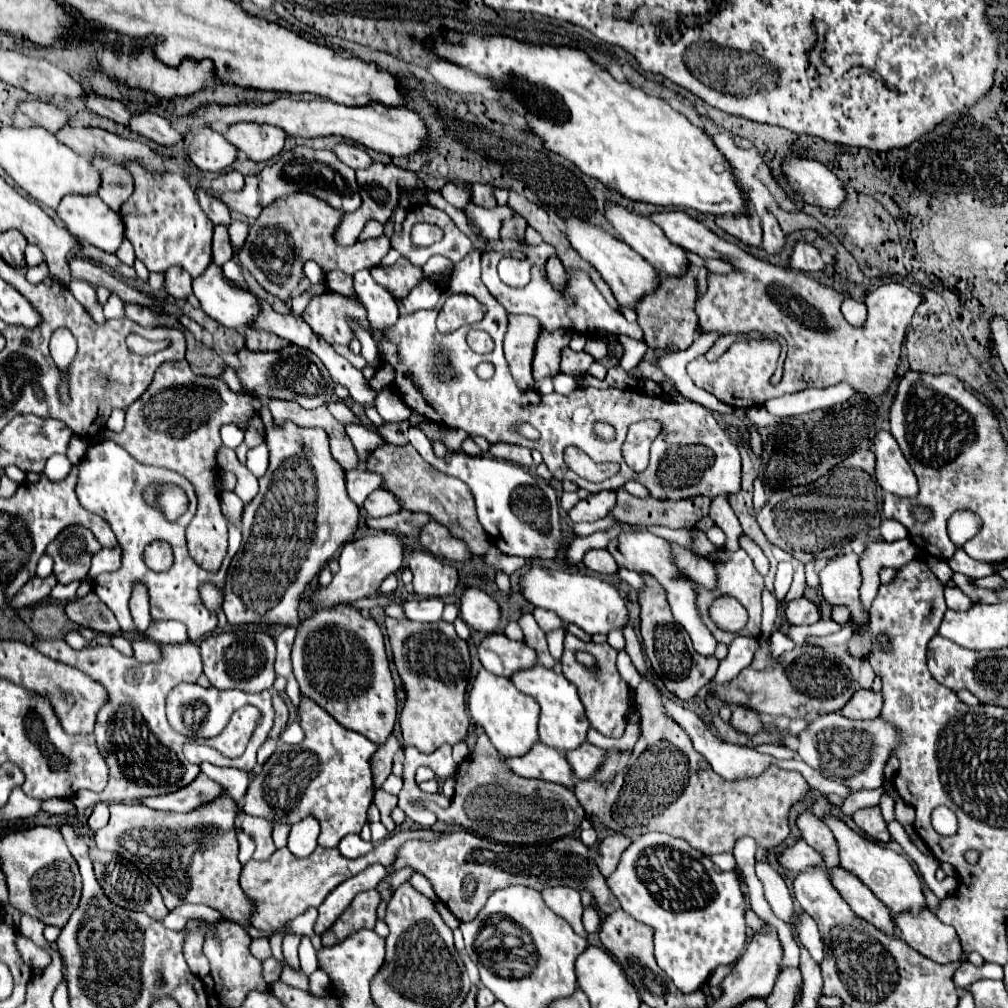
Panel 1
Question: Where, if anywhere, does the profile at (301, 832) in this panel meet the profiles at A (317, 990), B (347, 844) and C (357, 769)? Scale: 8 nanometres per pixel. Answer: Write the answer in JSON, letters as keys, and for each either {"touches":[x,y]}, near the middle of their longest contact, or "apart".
{"A":"apart","B":"apart","C":{"touches":[319,824]}}

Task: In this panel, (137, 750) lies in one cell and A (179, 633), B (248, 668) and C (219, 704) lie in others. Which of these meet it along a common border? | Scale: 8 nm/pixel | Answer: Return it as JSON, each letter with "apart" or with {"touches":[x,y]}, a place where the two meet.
{"A":{"touches":[175,642]},"B":{"touches":[201,658]},"C":{"touches":[166,712]}}

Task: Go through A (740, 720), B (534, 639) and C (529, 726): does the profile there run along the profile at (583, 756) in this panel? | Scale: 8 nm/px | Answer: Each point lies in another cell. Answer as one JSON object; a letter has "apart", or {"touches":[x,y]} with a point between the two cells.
{"A":"apart","B":"apart","C":"apart"}

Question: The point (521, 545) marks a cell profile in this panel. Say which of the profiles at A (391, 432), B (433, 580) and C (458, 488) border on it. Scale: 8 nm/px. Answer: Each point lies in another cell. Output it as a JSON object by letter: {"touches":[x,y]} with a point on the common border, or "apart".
{"A":{"touches":[408,436]},"B":"apart","C":{"touches":[463,482]}}

